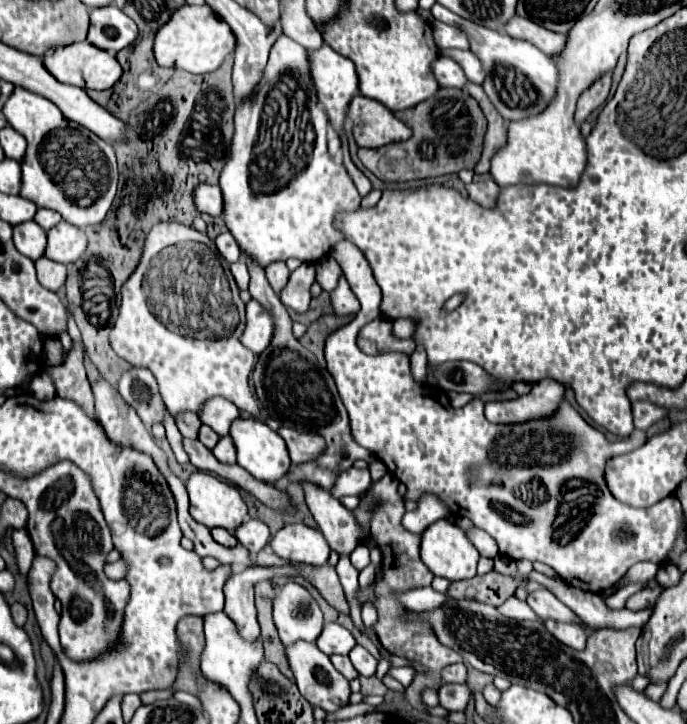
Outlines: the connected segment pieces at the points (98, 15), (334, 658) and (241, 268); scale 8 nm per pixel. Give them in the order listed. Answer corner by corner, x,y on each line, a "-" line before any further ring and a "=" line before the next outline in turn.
114,3
90,11
88,41
94,47
116,55
120,49
132,45
136,37
138,29
134,21
130,21
130,17
=
330,655
330,661
332,661
332,665
334,665
348,681
352,681
352,679
358,677
358,671
352,667
348,655
=
240,259
240,261
236,261
236,263
232,263
232,265
230,265
230,271
232,271
234,279
236,279
238,289
240,289
240,291
242,291
242,289
248,289
250,275
248,275
248,267
246,267
246,263

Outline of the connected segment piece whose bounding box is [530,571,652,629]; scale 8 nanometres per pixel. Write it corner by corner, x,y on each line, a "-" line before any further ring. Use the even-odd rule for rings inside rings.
536,571
530,575
530,579
538,581
542,587
552,591
582,621
590,623
590,627
596,627
596,629
602,629
602,627
612,627
612,629
642,627
650,619
650,615
652,615
652,609
642,609
642,611
628,611
628,609
610,611
604,605
604,599
598,593
582,591
578,587
570,587
564,581
548,579
548,577
544,577
544,575
536,573

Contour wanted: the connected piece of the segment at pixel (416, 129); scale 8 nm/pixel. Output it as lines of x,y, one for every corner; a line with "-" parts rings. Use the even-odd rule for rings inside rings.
440,87
426,101
420,101
416,107
396,111
394,115
412,129
410,139
378,149
358,149
360,161
378,179
390,183
440,177
448,173
458,173
462,169
474,169
474,165
478,163
486,133
486,119
474,97
470,97
466,91

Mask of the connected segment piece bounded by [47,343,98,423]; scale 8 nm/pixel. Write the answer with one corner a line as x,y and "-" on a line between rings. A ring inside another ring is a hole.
74,343
74,349
68,353
64,365
60,367
51,366
47,369
56,387
56,395
64,397
64,399
72,399
76,405
80,405
84,409
84,413
88,413
88,417
92,421
98,423
96,415
94,415
94,395
92,395
92,387
86,379
86,371
82,365
82,349
78,343
-
64,371
68,371
68,381
64,381

